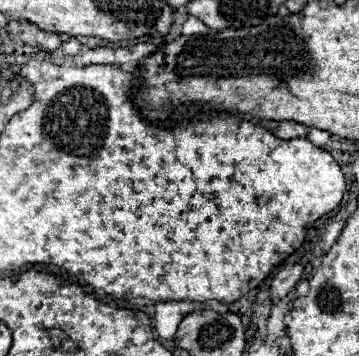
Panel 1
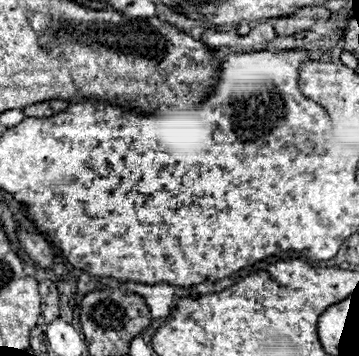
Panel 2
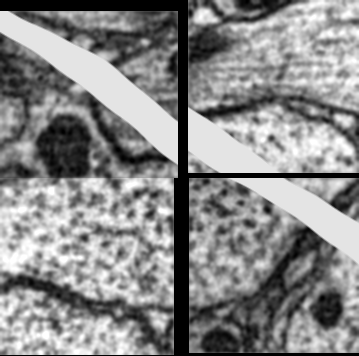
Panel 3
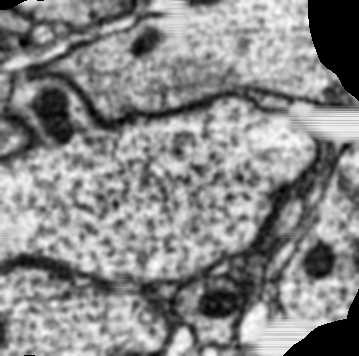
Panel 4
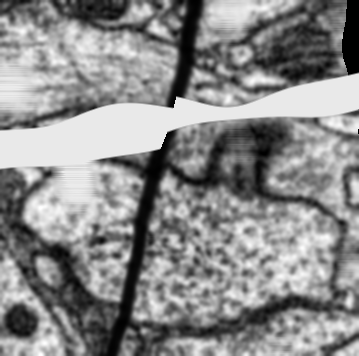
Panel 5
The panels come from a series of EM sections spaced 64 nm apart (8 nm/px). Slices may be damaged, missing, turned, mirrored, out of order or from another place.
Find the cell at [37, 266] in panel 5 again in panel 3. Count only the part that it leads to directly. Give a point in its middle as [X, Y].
[298, 269]

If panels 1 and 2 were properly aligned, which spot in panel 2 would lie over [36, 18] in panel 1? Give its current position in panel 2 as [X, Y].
[301, 6]

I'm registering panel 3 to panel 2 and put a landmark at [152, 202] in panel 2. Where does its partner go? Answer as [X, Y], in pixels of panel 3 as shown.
[165, 228]

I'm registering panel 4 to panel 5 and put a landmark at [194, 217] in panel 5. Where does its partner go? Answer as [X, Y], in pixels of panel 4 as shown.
[110, 158]

